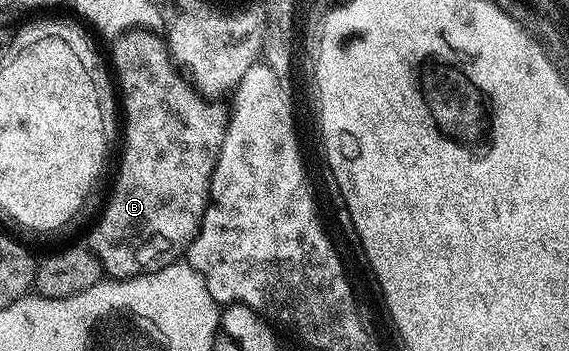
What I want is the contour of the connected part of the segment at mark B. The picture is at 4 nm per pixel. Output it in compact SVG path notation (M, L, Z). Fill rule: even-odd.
M130 32L117 39L114 46L114 70L118 73L118 86L122 89L122 110L126 113L126 143L122 146L122 163L118 166L118 179L114 182L114 191L110 194L110 199L106 202L106 207L102 210L102 215L98 218L98 226L90 230L90 249L98 258L105 277L110 280L143 277L144 272L157 272L165 270L178 257L185 255L190 249L191 242L198 235L198 229L202 227L202 217L206 211L206 203L210 201L210 177L218 163L222 141L226 135L227 111L205 100L196 92L189 81L176 69L174 62L171 61L170 51L167 50L167 43L154 32Z

